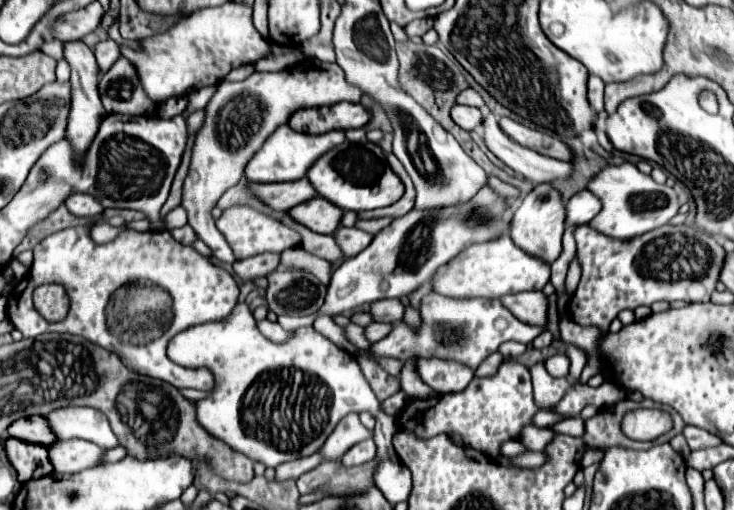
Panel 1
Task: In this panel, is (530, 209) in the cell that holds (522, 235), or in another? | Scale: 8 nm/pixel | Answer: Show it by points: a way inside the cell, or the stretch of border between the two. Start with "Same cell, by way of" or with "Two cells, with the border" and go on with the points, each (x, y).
Same cell, by way of (522, 222)

